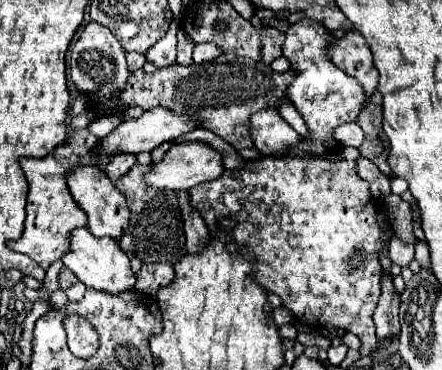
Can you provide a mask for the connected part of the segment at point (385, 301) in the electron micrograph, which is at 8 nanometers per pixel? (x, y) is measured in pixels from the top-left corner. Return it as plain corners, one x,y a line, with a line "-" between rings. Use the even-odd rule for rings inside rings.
383,274
381,296
379,296
377,308
373,312
373,320
375,320
379,340
397,338
397,334
401,332
401,324
399,324
397,314
399,314
399,292
393,286
391,274

